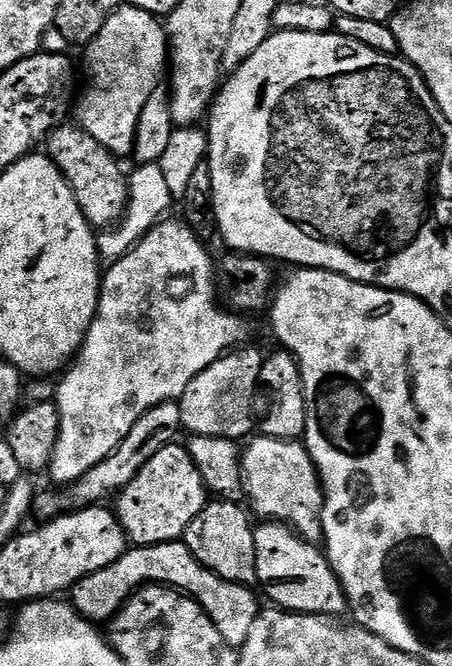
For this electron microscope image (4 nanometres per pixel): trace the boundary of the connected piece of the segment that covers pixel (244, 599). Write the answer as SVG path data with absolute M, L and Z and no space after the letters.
M183 542L129 547L124 556L118 558L118 562L79 580L70 590L70 603L85 620L108 622L133 592L149 584L175 588L191 596L203 606L204 613L214 622L218 634L222 634L230 647L237 650L244 645L246 638L250 638L256 615L262 611L262 604L256 601L251 587L218 578L218 574L194 558L192 551Z

